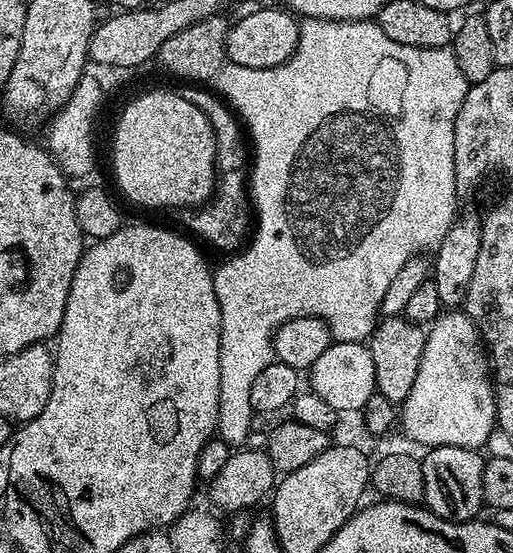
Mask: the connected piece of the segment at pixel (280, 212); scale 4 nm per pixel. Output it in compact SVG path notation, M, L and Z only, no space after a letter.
M307 17L298 26L297 51L282 65L268 67L267 69L257 69L256 67L240 67L239 65L227 63L223 65L221 71L218 73L216 78L216 86L217 85L219 89L217 89L217 92L229 102L233 112L244 122L245 128L248 130L249 140L252 142L252 168L248 173L248 192L250 194L252 213L256 218L256 224L253 226L252 236L249 238L244 251L238 251L233 255L227 256L230 258L228 258L219 269L215 268L213 270L216 299L220 303L220 315L222 316L220 319L220 411L218 412L218 427L216 433L217 436L222 438L229 446L242 447L249 442L246 440L249 439L250 428L253 427L254 420L256 420L256 414L252 407L252 399L250 398L252 395L252 383L256 380L256 375L260 375L260 371L264 371L264 367L268 367L276 359L274 356L274 332L284 323L288 323L297 317L318 317L321 321L326 323L326 326L330 329L330 336L334 341L365 342L370 334L374 332L375 324L379 320L384 291L388 291L388 286L392 284L392 279L396 279L396 274L400 272L400 267L404 267L404 263L408 263L408 259L417 257L423 251L426 251L422 249L427 249L427 251L437 249L440 242L444 239L444 235L448 235L448 231L453 227L456 214L459 212L457 209L458 200L460 200L458 184L456 183L456 171L454 170L454 124L456 123L456 115L460 111L460 103L464 103L464 95L468 88L468 82L464 71L460 71L460 63L456 63L456 55L454 54L453 48L429 49L428 47L408 47L404 43L396 43L392 39L388 39L388 35L384 35L384 31L378 26L377 20L374 19L369 21L329 21L323 17Z

